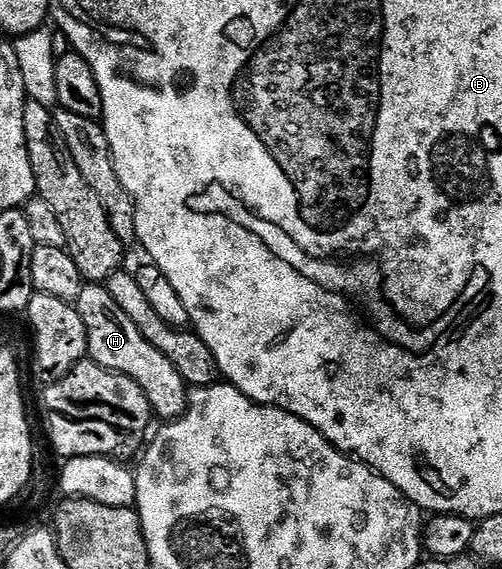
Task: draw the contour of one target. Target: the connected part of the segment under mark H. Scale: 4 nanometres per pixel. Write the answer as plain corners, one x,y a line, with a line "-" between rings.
85,283
74,306
86,330
90,359
112,372
138,382
138,386
142,386
142,394
146,394
150,402
153,413
159,419
161,416
161,421
171,422
182,416
188,408
190,386
184,381
182,374
174,370
174,362
170,362
166,354
154,350
154,346
150,346
146,338
142,338
138,326
134,326
134,322
130,322
130,318
122,314
118,302
110,298
107,287
104,284

